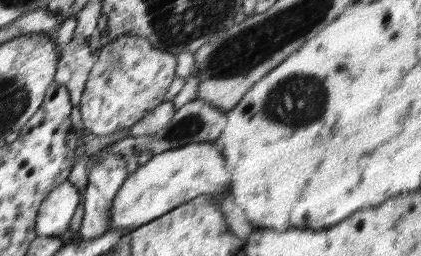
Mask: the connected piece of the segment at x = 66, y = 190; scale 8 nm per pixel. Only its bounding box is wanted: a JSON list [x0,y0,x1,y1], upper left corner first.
[37,180,79,237]

